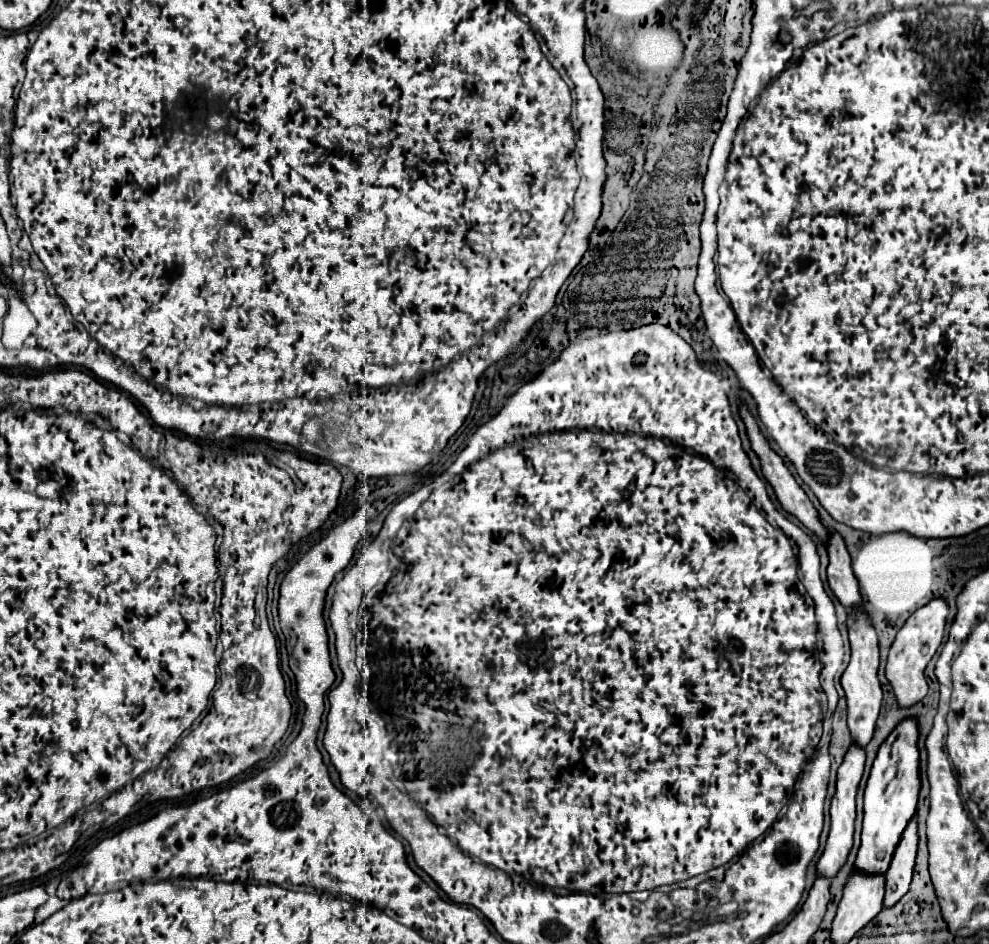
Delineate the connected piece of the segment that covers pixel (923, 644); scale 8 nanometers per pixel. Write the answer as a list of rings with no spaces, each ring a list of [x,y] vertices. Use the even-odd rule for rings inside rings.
[[[935,598],[927,606],[913,612],[909,616],[909,620],[905,622],[905,626],[897,632],[895,642],[891,644],[891,650],[889,650],[885,676],[887,676],[889,684],[893,686],[893,694],[897,698],[899,708],[909,708],[909,706],[913,706],[925,698],[929,686],[927,686],[923,670],[943,642],[943,630],[945,630],[947,614],[949,614],[949,606],[945,604],[945,600]]]

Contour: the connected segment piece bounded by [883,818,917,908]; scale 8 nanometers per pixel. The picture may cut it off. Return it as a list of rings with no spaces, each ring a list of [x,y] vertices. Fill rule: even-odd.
[[[913,818],[905,828],[903,838],[891,860],[891,866],[885,874],[885,900],[883,900],[885,908],[895,906],[909,892],[915,854],[917,854],[917,818]]]

